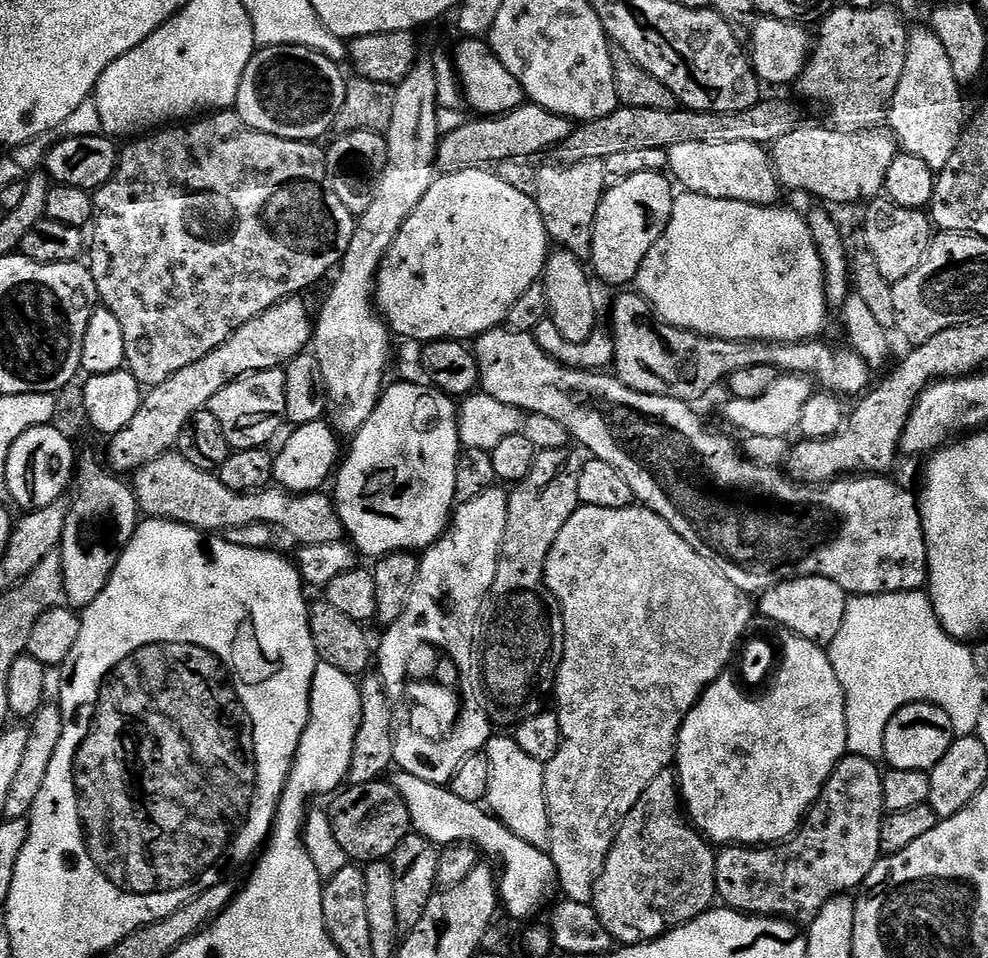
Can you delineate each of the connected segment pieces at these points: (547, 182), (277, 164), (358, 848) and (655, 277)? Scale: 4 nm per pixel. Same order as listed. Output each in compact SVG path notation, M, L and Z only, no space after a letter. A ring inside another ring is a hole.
M586 160L573 164L551 163L545 168L537 167L538 190L534 197L546 226L546 234L557 249L573 252L581 258L587 257L592 251L594 218L609 183L604 173L604 162Z
M221 110L193 119L183 126L168 126L163 130L153 131L125 144L128 145L125 148L123 145L119 153L110 182L96 189L92 196L90 267L100 295L99 303L108 308L122 326L126 368L145 389L166 382L170 374L178 374L178 370L190 366L190 362L206 358L206 354L222 346L222 342L226 342L230 334L234 334L234 330L246 326L246 322L258 318L275 304L304 294L300 292L306 291L311 284L318 283L328 271L331 273L339 265L346 250L350 250L350 238L354 238L358 220L350 210L346 210L346 206L342 206L342 201L334 195L334 190L330 190L326 178L325 149L319 148L319 143L283 140L274 134L262 134L246 126L246 122L242 122L236 111Z
M379 779L365 784L353 784L345 787L336 798L330 807L334 838L338 838L342 850L346 850L349 861L360 866L387 861L402 838L410 835L412 819L408 807L391 782Z
M681 191L674 202L674 210L662 238L654 242L650 254L646 254L646 262L638 270L634 284L641 296L652 303L652 309L660 315L660 319L672 324L675 328L685 328L688 332L696 332L700 336L713 336L719 340L774 340L778 344L793 344L795 340L811 340L821 335L824 319L830 315L828 299L824 293L824 267L818 258L818 250L814 246L814 238L808 229L808 221L799 216L792 208L785 206L769 206L763 208L757 204L719 200L703 196L697 192Z

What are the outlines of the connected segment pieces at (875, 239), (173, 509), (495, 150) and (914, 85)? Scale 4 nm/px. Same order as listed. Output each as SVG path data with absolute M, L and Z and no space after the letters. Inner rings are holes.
M877 198L867 205L863 213L863 232L863 243L874 254L879 273L892 285L918 270L934 239L934 225L927 211L900 208L887 198Z
M176 450L167 452L165 456L154 458L154 462L146 462L146 466L142 466L135 472L134 480L136 480L134 491L139 511L153 520L173 520L179 524L189 524L191 528L198 528L209 534L220 534L238 526L271 524L277 529L285 528L300 546L338 542L346 536L344 524L340 521L340 515L336 509L335 499L329 493L327 496L327 491L308 490L303 494L289 494L279 486L269 486L261 488L258 492L231 492L226 490L226 486L222 486L219 475L206 470L198 470L198 466L191 464Z
M525 102L501 116L480 116L465 119L458 130L450 130L440 137L436 148L436 167L441 173L459 172L462 168L495 166L503 160L536 158L539 152L555 150L566 138L570 138L574 121L559 116L542 106Z
M928 26L917 32L915 29L908 37L906 66L892 95L886 124L896 137L897 145L907 155L922 158L922 162L937 174L944 169L946 162L950 162L950 154L954 154L964 133L966 115L960 92L962 86L954 78L950 58L946 58L946 50L942 50L942 42L938 42L935 32Z

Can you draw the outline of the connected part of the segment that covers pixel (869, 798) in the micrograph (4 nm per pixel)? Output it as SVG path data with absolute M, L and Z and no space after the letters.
M845 754L838 762L838 766L830 774L830 778L826 782L826 786L820 792L820 799L812 805L806 819L801 823L799 832L795 836L791 836L789 840L785 840L778 844L769 844L767 846L724 846L719 849L716 857L716 895L727 907L735 908L738 912L746 912L753 916L771 916L781 920L790 920L793 922L811 922L818 914L818 910L822 910L822 906L826 906L828 900L832 900L835 896L843 896L851 893L851 888L859 889L863 885L864 880L870 874L870 870L874 870L876 863L880 861L882 855L880 851L880 839L882 838L882 822L886 815L884 799L882 798L882 782L884 781L884 772L881 765L874 760L867 760L861 756Z

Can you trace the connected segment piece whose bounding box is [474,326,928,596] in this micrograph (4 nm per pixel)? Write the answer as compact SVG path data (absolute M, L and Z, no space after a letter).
M507 326L491 328L490 331L475 337L474 351L480 367L479 387L482 389L483 395L498 398L498 402L506 402L506 406L519 408L525 414L546 414L546 418L554 418L554 422L562 422L562 426L566 426L571 439L581 449L587 450L595 459L614 466L614 470L618 470L618 474L622 474L626 478L630 490L634 490L637 501L643 507L649 508L651 512L661 516L683 540L690 542L690 546L694 546L694 550L698 550L698 554L702 554L702 558L709 560L719 572L726 574L726 578L730 578L730 582L734 582L734 586L738 586L744 592L763 594L768 589L799 576L830 578L834 582L838 582L842 586L842 590L852 596L873 596L883 592L914 592L927 585L928 551L922 530L920 505L913 493L911 496L902 485L888 480L892 478L887 475L857 474L851 478L834 480L823 486L801 484L779 468L758 466L753 460L749 460L738 447L738 444L735 444L730 437L723 436L722 433L715 432L712 428L707 428L700 421L699 414L692 409L695 407L689 401L642 394L638 390L626 386L612 374L604 376L608 374L580 372L576 368L568 368L565 364L558 363L552 356L546 355L539 339L531 332L516 332Z

